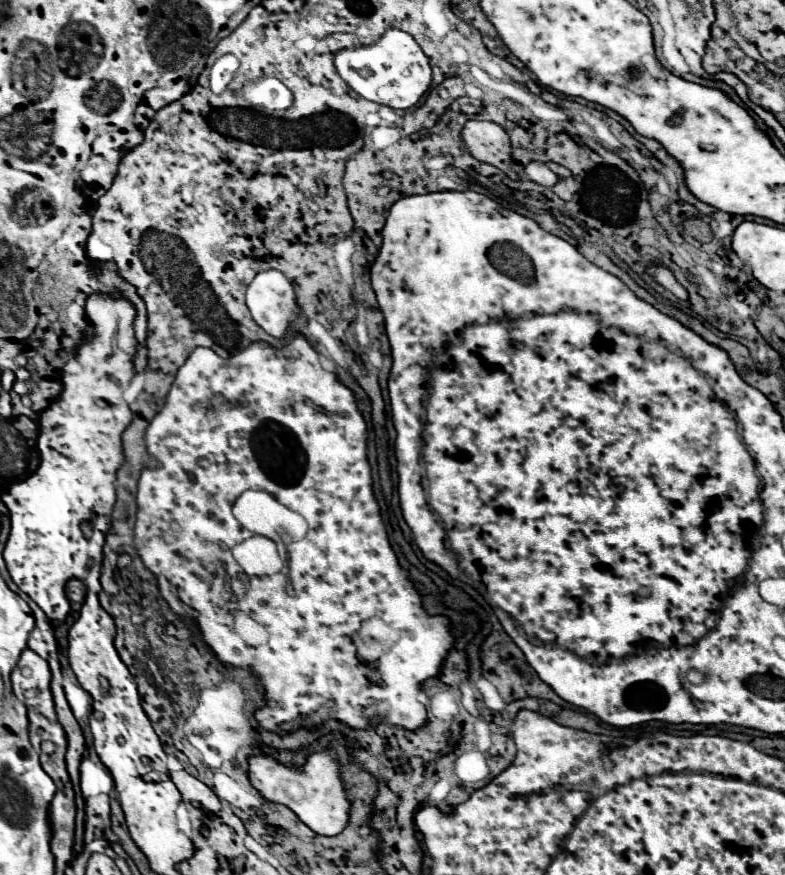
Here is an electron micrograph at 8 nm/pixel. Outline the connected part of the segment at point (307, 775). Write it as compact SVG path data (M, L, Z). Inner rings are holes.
M330 750L310 754L302 766L282 764L270 754L252 754L248 756L248 780L264 800L290 808L320 836L336 836L348 824L350 800L340 776L340 764Z

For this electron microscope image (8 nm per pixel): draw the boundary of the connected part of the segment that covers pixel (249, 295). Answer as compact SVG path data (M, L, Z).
M278 270L256 274L246 290L246 306L254 322L278 340L286 336L290 322L300 314L294 286Z

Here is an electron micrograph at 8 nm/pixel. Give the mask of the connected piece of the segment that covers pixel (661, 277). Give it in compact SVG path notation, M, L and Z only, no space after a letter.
M648 266L648 270L650 270L652 276L656 278L656 282L660 282L660 284L662 284L666 290L670 290L674 296L678 296L680 300L686 300L686 298L688 298L686 290L676 282L676 278L672 276L670 270L666 270L664 266Z

